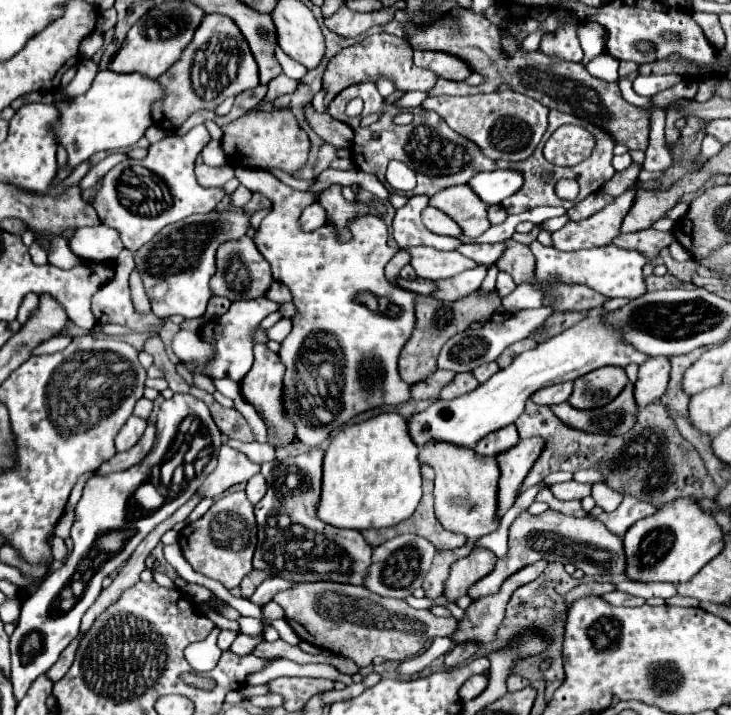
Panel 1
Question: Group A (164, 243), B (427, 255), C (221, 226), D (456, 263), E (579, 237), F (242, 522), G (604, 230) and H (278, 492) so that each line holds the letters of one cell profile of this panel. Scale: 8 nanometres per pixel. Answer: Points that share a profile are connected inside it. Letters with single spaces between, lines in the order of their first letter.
A C
B D
E G
F
H

